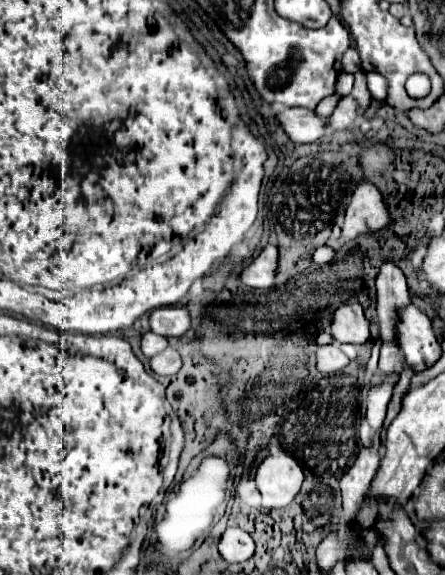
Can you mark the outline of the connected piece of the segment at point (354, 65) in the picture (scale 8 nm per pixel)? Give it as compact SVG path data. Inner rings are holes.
M346 50L344 58L342 58L342 72L348 72L348 74L356 74L360 70L360 56L356 50Z

